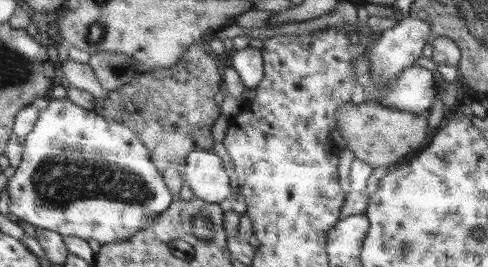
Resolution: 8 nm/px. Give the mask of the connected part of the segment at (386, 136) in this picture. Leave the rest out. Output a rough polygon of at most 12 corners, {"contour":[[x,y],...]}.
{"contour":[[347,102],[335,128],[373,169],[404,161],[428,118]]}

